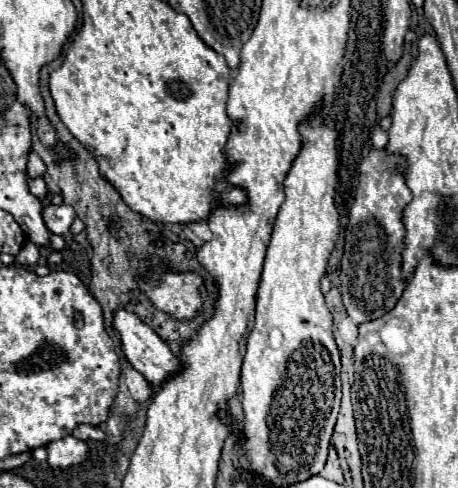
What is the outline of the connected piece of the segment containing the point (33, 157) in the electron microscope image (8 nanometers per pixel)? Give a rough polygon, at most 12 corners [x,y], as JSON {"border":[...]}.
{"border":[[35,151],[29,155],[33,179],[47,173],[43,159]]}

